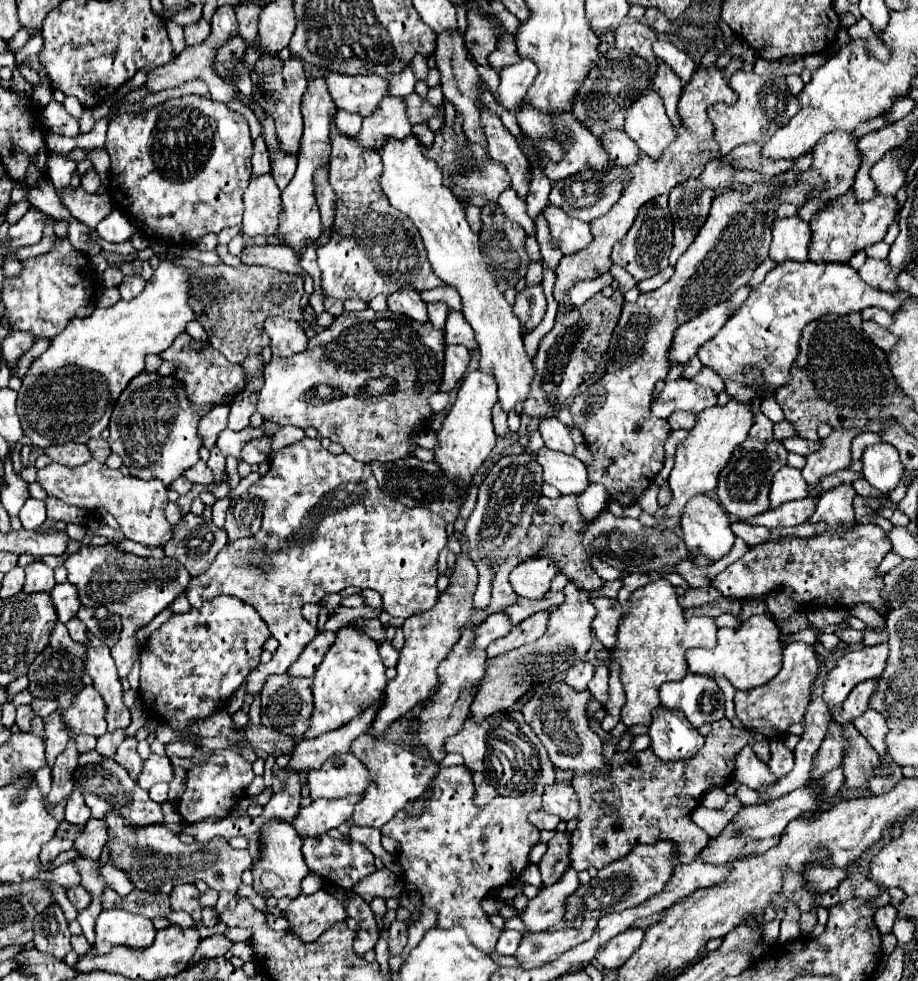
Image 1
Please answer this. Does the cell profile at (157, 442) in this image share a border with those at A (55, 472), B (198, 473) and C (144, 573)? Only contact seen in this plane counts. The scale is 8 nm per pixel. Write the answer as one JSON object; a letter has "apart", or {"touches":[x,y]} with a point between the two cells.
{"A":{"touches":[150,479]},"B":{"touches":[190,466]},"C":"apart"}

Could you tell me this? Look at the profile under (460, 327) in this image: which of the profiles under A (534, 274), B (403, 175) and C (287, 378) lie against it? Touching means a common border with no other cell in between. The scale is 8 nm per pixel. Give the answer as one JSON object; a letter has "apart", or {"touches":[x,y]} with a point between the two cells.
{"A":"apart","B":{"touches":[470,326]},"C":{"touches":[444,337]}}

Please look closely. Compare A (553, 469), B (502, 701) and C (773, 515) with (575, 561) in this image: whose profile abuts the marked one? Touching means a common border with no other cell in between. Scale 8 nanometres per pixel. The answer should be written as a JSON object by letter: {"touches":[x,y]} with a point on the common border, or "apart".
{"A":{"touches":[570,493]},"B":{"touches":[582,588]},"C":"apart"}

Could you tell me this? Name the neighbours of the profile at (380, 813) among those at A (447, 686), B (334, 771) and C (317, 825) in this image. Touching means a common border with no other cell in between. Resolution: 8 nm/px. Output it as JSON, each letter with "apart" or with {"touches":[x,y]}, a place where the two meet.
{"A":{"touches":[433,760]},"B":{"touches":[366,770]},"C":{"touches":[354,805]}}

